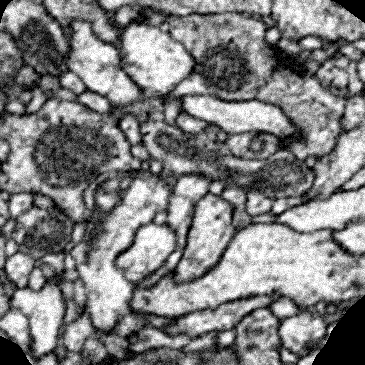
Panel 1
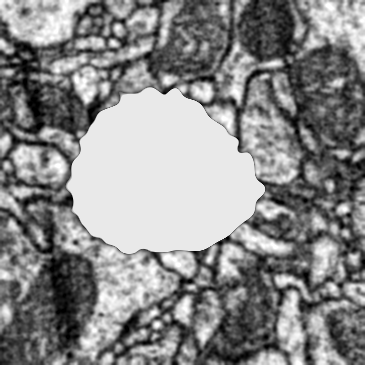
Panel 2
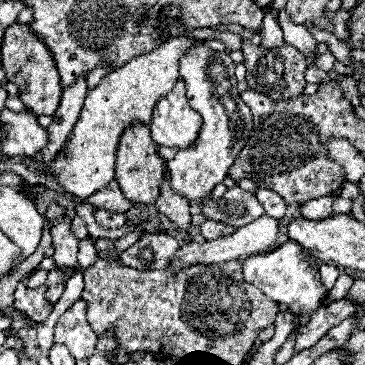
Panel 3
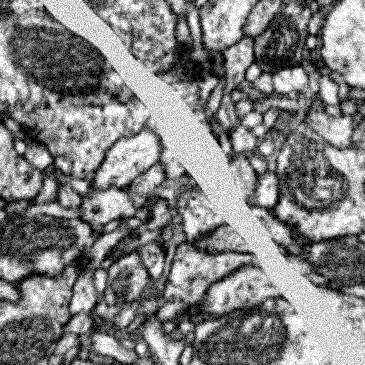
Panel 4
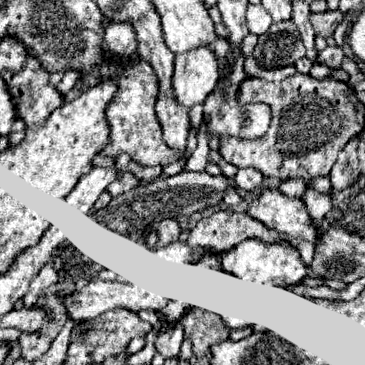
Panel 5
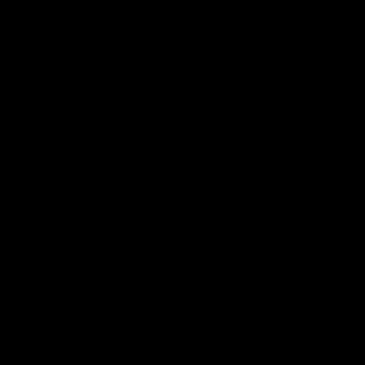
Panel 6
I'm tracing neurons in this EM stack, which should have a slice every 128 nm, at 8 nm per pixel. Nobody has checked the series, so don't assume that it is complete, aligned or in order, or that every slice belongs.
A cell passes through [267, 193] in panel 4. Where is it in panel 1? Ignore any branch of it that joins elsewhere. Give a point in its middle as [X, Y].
[72, 81]

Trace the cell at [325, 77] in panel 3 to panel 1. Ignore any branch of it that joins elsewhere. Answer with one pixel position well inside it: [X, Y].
[19, 203]

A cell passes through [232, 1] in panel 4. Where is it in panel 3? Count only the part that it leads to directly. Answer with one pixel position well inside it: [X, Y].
[176, 124]

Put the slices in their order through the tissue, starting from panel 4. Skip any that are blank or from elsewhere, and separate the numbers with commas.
4, 2, 5, 1, 3

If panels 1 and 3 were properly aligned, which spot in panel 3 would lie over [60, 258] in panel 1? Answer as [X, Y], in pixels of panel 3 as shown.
[243, 52]

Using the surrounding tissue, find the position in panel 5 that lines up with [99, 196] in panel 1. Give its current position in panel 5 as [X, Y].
[253, 111]

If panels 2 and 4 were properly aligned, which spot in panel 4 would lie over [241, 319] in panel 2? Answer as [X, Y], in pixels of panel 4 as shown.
[29, 249]

